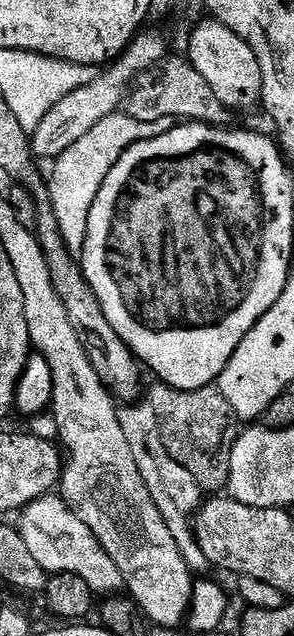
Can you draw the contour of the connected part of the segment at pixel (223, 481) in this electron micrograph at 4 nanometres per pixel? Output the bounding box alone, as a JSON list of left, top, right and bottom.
[147,383,239,494]

